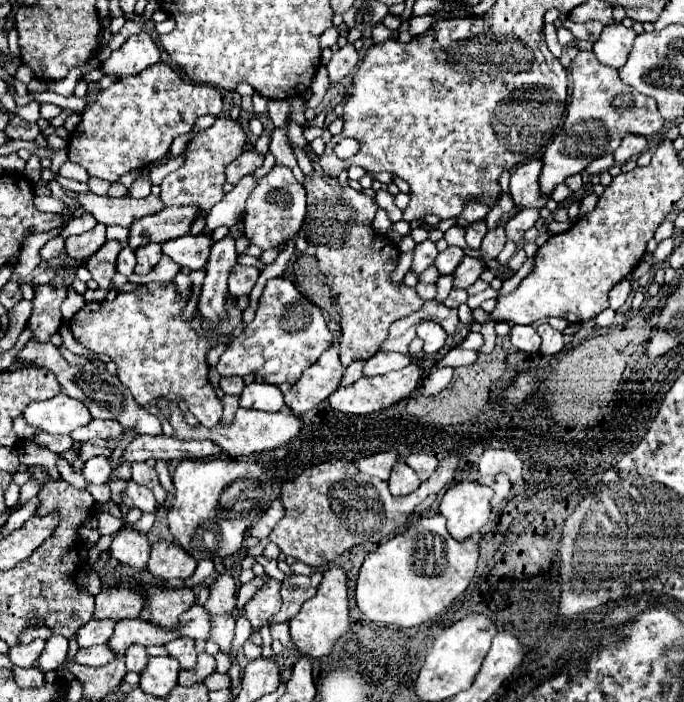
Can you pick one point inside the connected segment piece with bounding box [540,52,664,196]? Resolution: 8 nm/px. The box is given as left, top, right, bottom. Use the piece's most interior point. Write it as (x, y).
(602, 110)

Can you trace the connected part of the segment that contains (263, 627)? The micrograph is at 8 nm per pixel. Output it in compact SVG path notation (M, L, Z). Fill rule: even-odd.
M270 578L254 596L252 600L240 610L232 610L232 618L238 618L238 616L244 616L250 620L252 626L258 626L260 628L260 634L262 634L262 642L264 644L272 644L272 636L270 636L270 628L266 624L266 620L280 612L280 606L282 606L282 598L280 598L280 582Z

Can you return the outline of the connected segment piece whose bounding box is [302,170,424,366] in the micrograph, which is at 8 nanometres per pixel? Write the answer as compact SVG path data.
M312 170L312 174L304 176L304 188L306 188L306 196L308 196L308 210L306 210L302 232L304 232L306 240L310 242L310 246L314 248L316 264L318 264L320 272L326 276L326 284L334 296L332 304L340 312L340 330L342 330L340 360L344 366L352 364L354 360L368 360L380 350L382 342L388 336L390 324L402 316L408 316L408 314L420 310L424 302L414 288L408 288L406 284L402 284L402 288L398 288L392 284L390 274L398 266L400 250L398 250L396 242L392 242L386 234L378 234L372 228L372 220L378 210L378 204L372 198L364 196L362 192L352 190L350 186L340 186L338 180L326 182L322 172L318 172L318 170Z

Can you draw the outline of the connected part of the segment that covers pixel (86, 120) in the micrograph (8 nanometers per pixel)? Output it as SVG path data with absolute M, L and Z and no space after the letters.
M154 64L136 76L122 78L90 102L68 142L70 162L80 164L90 176L116 182L130 170L142 170L162 158L176 136L188 134L198 116L222 112L222 96L214 86L194 84L168 64Z

